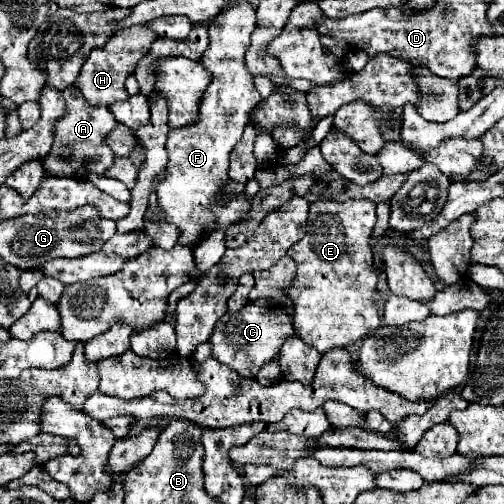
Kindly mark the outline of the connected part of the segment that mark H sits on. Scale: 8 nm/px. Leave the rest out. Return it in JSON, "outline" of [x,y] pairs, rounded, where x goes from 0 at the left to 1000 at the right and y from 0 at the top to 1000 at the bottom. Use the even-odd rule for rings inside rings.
{"outline":[[[254,54],[242,58],[238,69],[226,69],[222,77],[214,77],[214,85],[206,89],[206,97],[198,101],[183,101],[183,109],[175,109],[163,145],[155,149],[147,173],[155,173],[163,181],[163,188],[171,192],[171,200],[179,208],[222,208],[230,200],[246,200],[254,196],[246,161],[266,145],[274,121],[298,101],[298,89],[313,77],[317,69],[310,69],[298,54]]]}

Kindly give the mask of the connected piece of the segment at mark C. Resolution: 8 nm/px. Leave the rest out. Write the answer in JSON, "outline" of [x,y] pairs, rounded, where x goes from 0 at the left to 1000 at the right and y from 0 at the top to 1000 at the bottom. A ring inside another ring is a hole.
{"outline":[[[518,595],[494,597],[492,605],[472,617],[472,621],[448,621],[444,633],[437,633],[437,641],[429,641],[425,649],[425,661],[421,669],[413,673],[417,681],[417,692],[421,692],[421,708],[452,728],[460,728],[464,736],[472,736],[480,748],[508,748],[512,732],[532,720],[560,688],[563,673],[571,673],[571,665],[583,661],[583,649],[579,649],[579,613],[575,609],[548,609],[548,603],[526,601],[522,609]]]}

